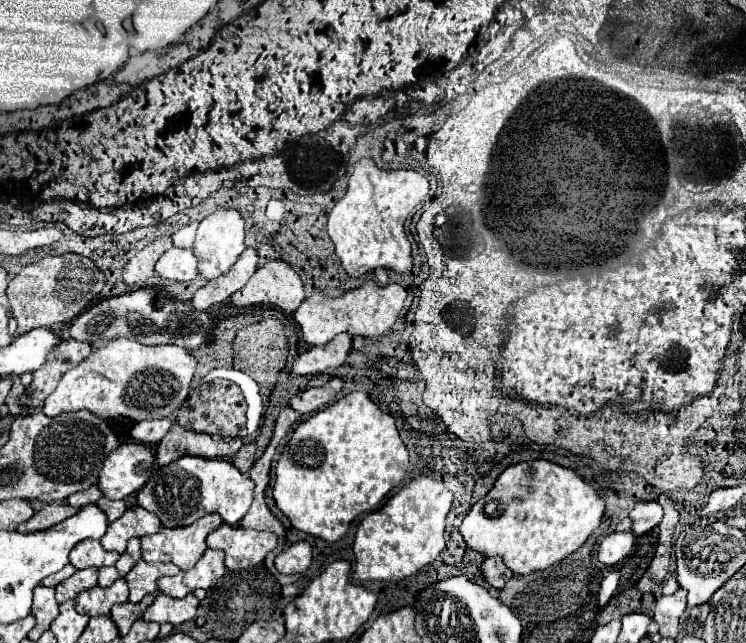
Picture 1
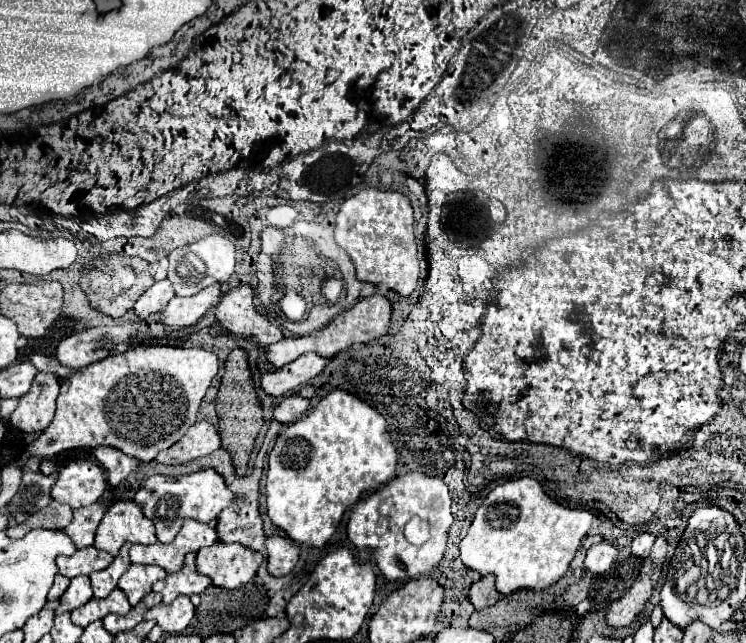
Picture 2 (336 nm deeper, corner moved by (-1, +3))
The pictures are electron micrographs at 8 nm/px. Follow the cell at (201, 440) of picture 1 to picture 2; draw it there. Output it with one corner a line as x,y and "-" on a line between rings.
195,422
187,434
173,444
171,448
157,454
155,462
159,464
183,464
193,458
207,456
221,448
221,436
209,422

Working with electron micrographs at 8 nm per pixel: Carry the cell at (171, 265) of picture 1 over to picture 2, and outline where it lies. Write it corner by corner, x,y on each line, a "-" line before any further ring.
167,278
159,280
139,296
139,300
135,302
135,312
141,320
145,320
151,314
161,312
173,296
175,296
175,290
173,290
171,280
167,280

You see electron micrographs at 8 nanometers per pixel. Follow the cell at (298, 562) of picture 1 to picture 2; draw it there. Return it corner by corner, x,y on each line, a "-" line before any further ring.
271,536
267,538
265,544
269,552
267,570
273,576
287,576
299,560
299,546
293,540
283,538
283,536

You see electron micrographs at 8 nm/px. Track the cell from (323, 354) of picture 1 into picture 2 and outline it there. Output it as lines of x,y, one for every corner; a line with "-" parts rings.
309,352
309,354
293,360
289,366
263,374
261,388
271,396
283,396
289,390
295,390
295,388
307,384
309,380
313,380
317,374
321,374
325,364
327,364
327,358
323,358
315,352

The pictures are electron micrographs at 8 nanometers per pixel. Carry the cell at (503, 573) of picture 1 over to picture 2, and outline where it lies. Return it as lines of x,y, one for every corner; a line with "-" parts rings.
483,576
481,580
477,580
471,590
469,590
469,600
473,602
473,606
477,610
493,606
497,600
501,598
501,594
495,588
495,576

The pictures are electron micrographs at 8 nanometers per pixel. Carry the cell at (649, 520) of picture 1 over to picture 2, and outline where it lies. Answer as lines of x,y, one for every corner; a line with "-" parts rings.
643,532
643,534
639,534
637,538
633,538
633,544
631,544
633,554
639,556
639,558
647,558
649,552
651,552
653,542
655,542
655,536
653,536
651,532

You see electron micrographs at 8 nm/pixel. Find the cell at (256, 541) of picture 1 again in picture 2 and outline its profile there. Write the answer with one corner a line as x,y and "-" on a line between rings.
215,542
197,552
197,572
209,576
215,586
241,588
261,566
263,556
243,544

